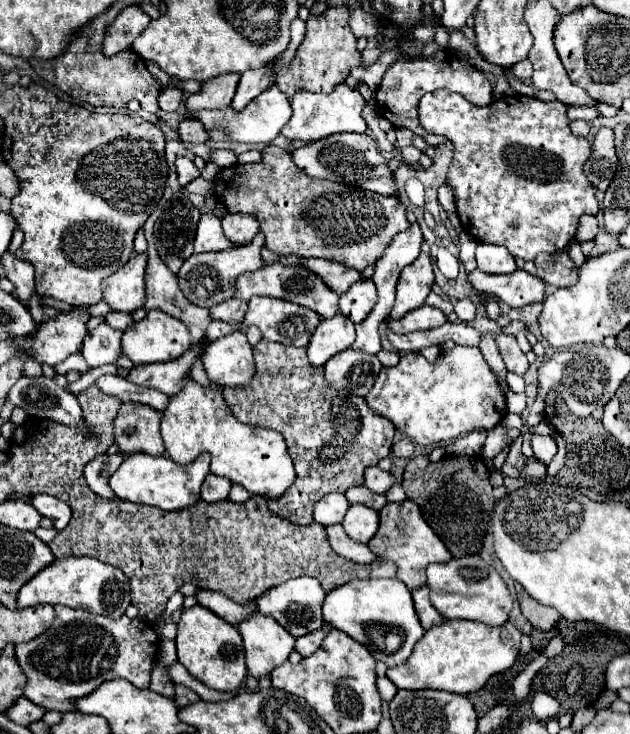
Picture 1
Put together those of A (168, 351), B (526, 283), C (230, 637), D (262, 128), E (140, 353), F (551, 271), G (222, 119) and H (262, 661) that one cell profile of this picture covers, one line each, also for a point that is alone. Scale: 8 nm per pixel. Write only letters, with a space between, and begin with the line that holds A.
A E
B
C
D G
F
H

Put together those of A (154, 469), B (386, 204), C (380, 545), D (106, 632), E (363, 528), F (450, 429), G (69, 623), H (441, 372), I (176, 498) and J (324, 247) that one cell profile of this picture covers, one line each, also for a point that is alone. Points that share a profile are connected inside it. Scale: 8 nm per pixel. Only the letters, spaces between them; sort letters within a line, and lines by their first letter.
A I
B J
C
D G
E
F H

